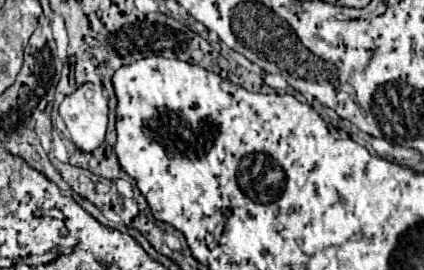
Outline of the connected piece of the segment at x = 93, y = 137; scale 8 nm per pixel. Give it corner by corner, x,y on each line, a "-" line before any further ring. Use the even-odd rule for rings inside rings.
85,83
75,93
67,95
59,105
73,145
83,153
93,153
105,139
107,125
107,99
101,87

